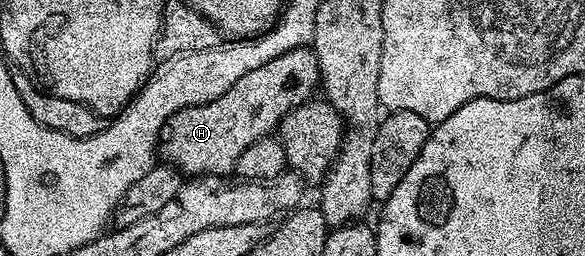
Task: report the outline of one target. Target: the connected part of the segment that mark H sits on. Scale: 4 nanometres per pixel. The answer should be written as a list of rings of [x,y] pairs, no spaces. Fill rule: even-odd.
[[[313,48],[293,49],[276,59],[268,59],[256,71],[240,75],[220,99],[184,107],[166,121],[157,152],[163,162],[190,177],[226,177],[234,173],[236,163],[252,143],[277,130],[288,111],[311,100],[319,88],[318,60]]]

